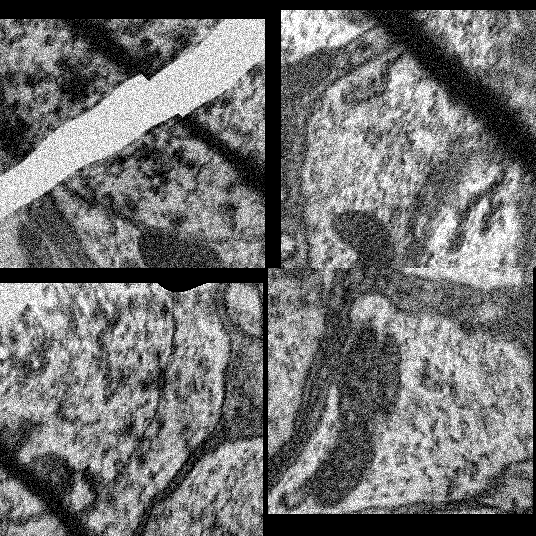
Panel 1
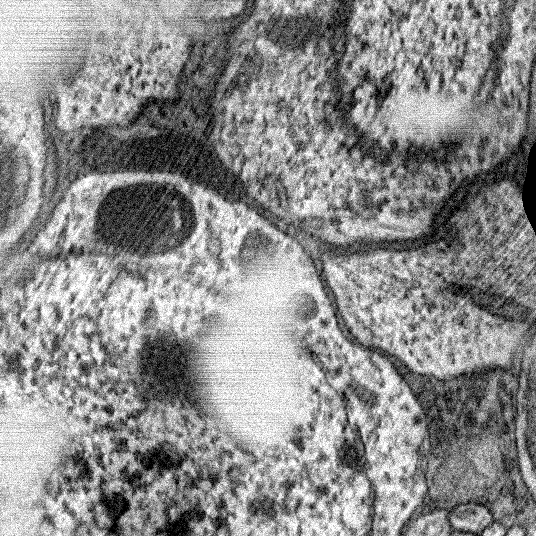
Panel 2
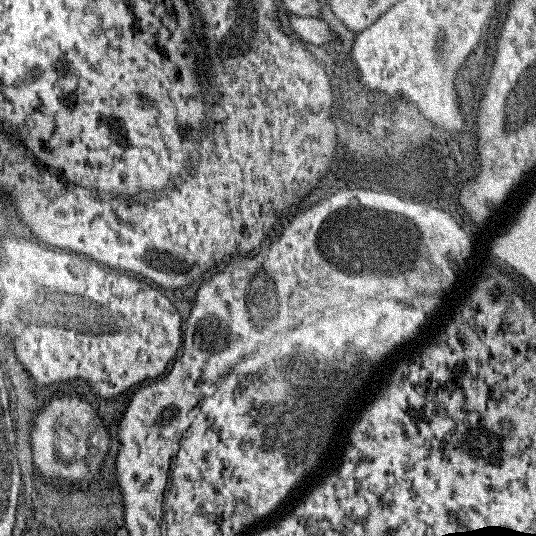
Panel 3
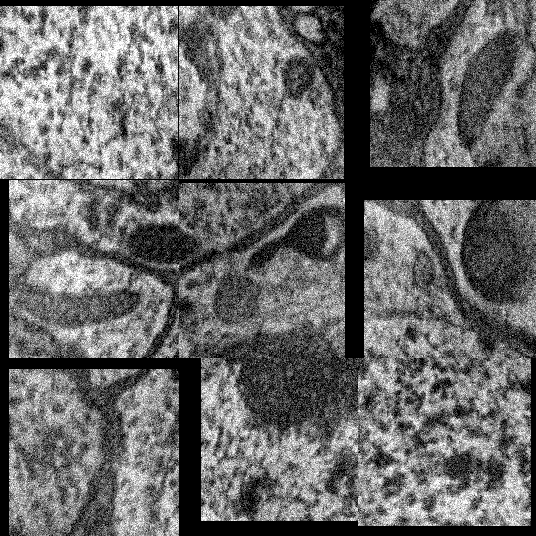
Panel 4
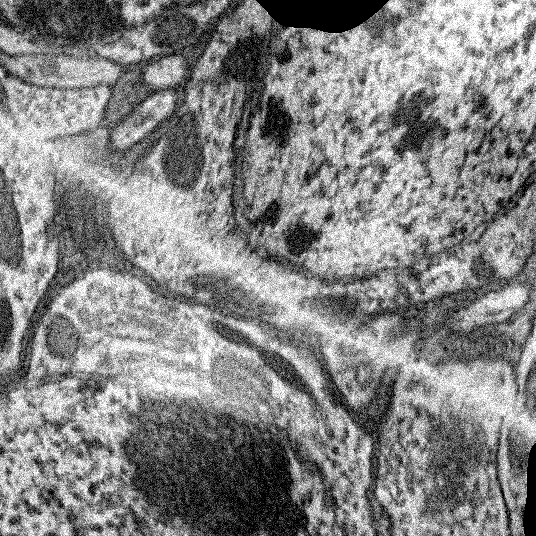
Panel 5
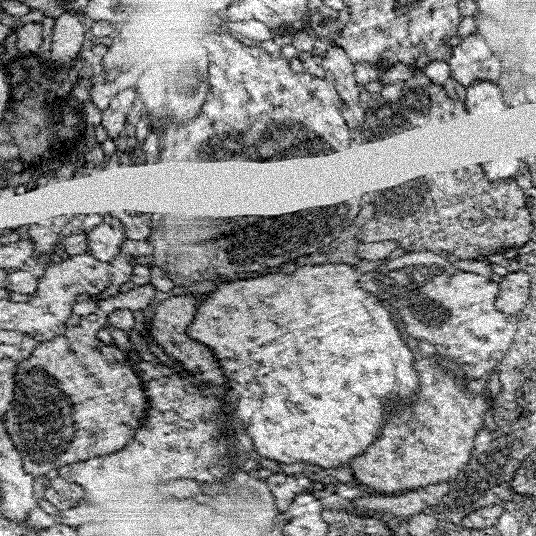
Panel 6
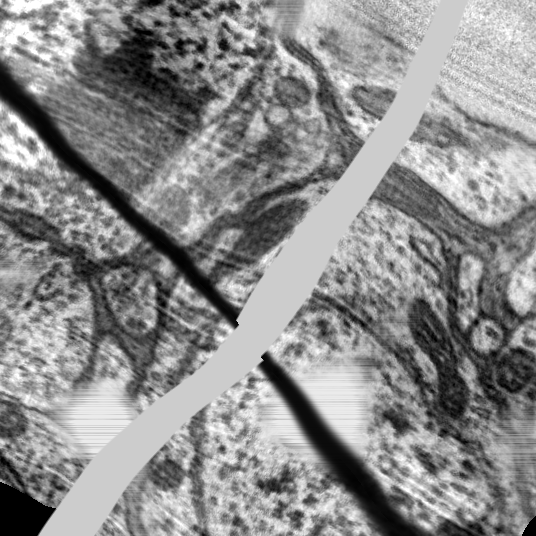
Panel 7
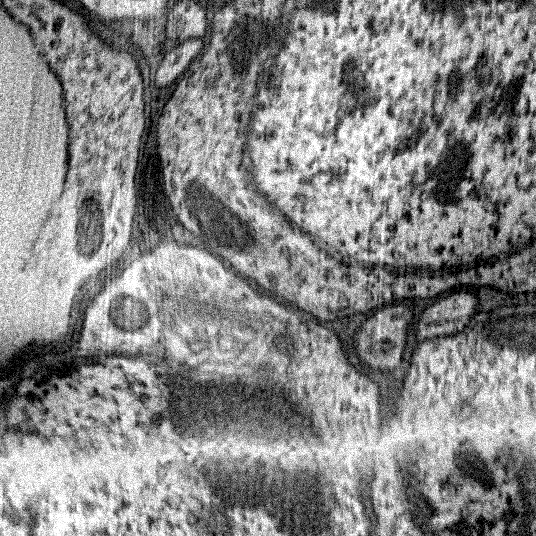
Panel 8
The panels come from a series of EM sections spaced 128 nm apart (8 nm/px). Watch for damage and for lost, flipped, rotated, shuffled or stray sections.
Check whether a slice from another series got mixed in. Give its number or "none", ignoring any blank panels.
6

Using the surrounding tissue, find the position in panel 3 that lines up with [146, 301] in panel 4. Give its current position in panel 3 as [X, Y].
[162, 320]

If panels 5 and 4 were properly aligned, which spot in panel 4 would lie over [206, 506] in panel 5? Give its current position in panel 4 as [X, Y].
[317, 406]

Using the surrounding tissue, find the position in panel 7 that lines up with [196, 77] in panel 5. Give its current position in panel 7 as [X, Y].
[458, 371]

